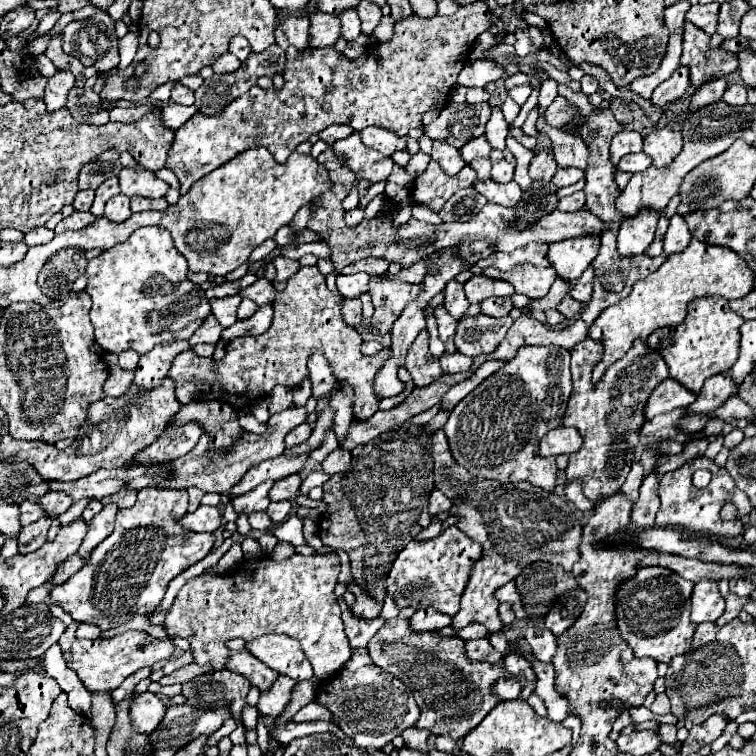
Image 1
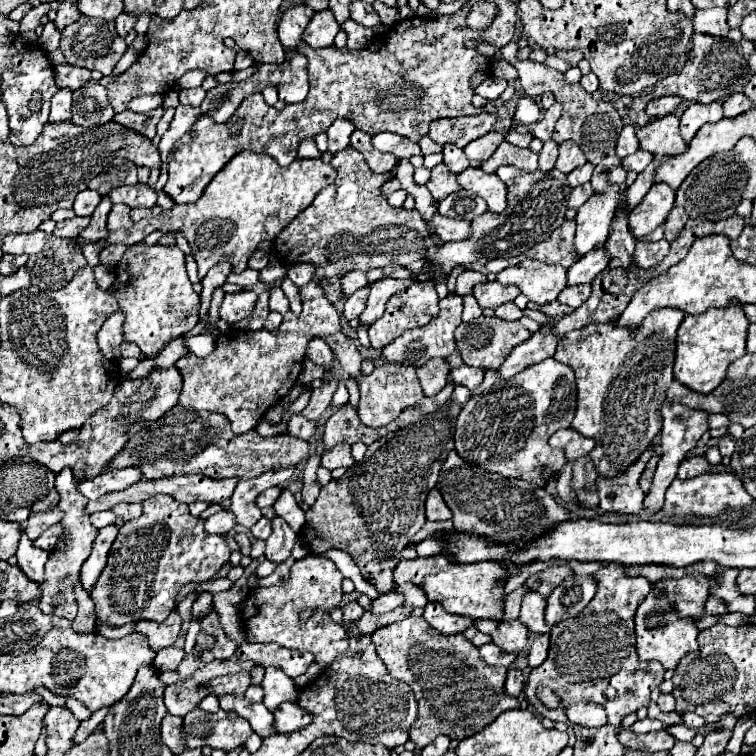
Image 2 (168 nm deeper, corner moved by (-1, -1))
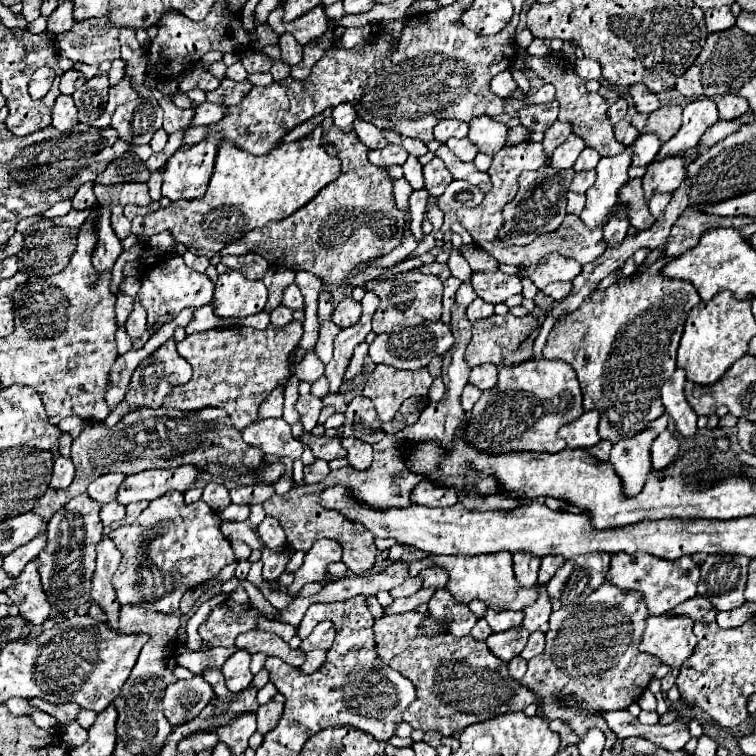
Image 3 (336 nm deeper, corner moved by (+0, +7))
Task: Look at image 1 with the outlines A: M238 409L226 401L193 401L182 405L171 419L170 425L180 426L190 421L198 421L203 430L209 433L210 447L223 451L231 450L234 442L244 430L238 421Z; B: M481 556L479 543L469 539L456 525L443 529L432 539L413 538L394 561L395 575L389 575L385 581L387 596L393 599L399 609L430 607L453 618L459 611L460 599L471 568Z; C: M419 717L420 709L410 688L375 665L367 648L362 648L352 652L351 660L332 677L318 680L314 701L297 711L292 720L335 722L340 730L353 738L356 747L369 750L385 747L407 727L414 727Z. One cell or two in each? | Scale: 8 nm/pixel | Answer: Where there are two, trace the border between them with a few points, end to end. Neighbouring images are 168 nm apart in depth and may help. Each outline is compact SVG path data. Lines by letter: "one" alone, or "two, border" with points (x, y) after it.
A: one
B: one
C: two, border (314, 700), (320, 702), (334, 716), (334, 721)

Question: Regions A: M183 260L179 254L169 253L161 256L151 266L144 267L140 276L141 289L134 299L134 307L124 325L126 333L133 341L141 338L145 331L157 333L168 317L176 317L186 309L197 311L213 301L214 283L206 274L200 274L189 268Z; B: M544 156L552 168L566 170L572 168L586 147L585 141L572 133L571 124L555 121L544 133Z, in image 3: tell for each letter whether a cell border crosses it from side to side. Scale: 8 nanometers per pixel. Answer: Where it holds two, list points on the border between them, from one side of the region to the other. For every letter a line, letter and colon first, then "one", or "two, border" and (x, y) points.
A: two, border (137, 298), (145, 310), (146, 330)
B: two, border (571, 132), (551, 153), (548, 159), (549, 163)

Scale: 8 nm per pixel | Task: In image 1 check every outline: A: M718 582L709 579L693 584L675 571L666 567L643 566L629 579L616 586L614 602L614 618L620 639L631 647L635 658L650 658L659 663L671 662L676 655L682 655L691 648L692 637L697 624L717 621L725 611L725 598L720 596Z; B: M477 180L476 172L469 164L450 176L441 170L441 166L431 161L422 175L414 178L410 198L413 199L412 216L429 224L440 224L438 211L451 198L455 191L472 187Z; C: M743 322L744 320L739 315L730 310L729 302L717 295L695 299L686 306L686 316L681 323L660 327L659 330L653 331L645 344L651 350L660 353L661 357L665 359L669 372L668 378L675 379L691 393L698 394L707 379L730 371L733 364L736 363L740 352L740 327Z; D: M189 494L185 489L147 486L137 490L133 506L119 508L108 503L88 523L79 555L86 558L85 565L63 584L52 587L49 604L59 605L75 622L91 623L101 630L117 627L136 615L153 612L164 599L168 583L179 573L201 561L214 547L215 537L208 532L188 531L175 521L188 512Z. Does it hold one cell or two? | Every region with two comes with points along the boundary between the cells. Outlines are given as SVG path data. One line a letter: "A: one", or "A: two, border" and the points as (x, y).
A: two, border (694, 584), (690, 594), (689, 619), (696, 624)
B: two, border (414, 204), (423, 204), (437, 213)
C: one
D: two, border (119, 508), (115, 514), (113, 529), (90, 553), (89, 558), (86, 560)

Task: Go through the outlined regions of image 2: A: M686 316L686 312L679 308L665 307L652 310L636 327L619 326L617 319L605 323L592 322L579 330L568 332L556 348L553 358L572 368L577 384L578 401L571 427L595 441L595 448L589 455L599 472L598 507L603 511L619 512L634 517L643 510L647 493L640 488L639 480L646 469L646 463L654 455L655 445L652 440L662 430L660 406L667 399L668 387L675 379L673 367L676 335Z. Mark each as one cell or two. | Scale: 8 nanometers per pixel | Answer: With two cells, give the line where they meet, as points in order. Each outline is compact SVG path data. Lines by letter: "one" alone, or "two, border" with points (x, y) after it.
A: two, border (651, 442), (622, 471), (612, 476), (602, 475), (599, 477)

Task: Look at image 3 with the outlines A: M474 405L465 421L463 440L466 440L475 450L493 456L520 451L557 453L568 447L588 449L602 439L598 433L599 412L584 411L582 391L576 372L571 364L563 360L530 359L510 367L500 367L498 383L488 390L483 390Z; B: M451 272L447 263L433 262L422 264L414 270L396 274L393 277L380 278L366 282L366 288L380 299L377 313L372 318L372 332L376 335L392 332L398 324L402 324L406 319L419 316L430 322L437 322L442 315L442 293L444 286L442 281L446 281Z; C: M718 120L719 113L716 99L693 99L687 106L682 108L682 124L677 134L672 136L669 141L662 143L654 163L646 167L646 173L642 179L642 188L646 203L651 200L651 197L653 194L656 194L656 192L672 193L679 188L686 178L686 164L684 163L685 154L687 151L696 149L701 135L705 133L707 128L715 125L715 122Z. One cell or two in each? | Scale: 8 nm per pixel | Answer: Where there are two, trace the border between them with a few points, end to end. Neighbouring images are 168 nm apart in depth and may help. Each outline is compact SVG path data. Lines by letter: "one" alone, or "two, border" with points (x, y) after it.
A: two, border (584, 411), (557, 431), (557, 435), (567, 447)
B: two, border (415, 269), (426, 274), (433, 274), (441, 281)
C: two, border (683, 159), (679, 156), (668, 156), (654, 163)

